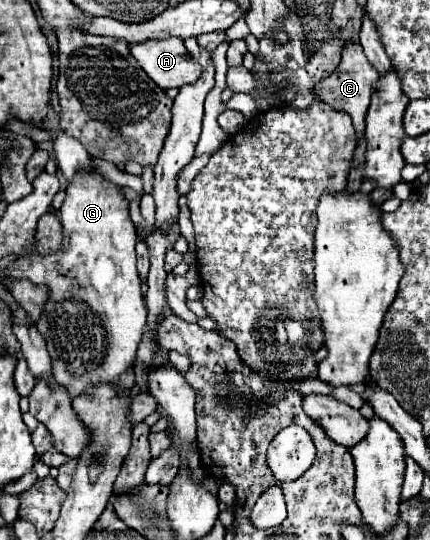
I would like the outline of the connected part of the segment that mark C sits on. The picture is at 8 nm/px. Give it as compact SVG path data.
M347 43L343 47L339 67L335 69L335 73L331 73L323 81L319 81L319 85L315 85L315 93L319 93L319 99L323 103L331 105L333 109L347 111L353 119L357 137L361 137L365 131L365 115L369 109L369 101L371 101L371 85L373 85L373 81L377 81L377 77L379 77L379 73L373 69L369 59L365 57L361 45L359 43Z

